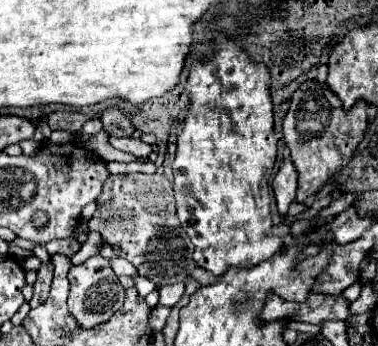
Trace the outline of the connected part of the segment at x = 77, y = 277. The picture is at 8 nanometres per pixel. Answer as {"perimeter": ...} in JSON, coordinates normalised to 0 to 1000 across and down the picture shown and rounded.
{"perimeter":[[[241,740],[220,763],[183,780],[183,902],[204,919],[214,948],[246,948],[267,931],[283,931],[325,884],[325,827],[310,815],[304,786],[288,769],[288,751],[272,740]]]}

